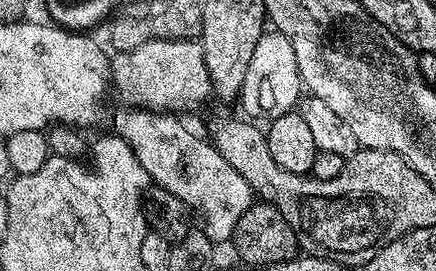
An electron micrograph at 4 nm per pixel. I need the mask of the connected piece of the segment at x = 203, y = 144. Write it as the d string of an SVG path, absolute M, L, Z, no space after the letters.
M131 108L113 116L113 128L127 142L144 168L148 179L178 196L201 220L201 229L210 242L228 243L239 217L255 204L255 195L246 180L228 164L217 149L189 130L174 113Z

